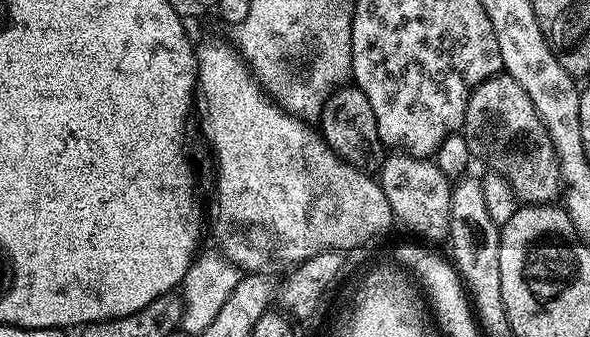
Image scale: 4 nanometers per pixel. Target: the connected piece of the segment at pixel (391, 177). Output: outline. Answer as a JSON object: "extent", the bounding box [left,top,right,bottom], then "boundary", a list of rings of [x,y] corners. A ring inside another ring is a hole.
{"extent":[380,151,451,242],"boundary":[[[394,151],[383,156],[380,166],[380,184],[395,218],[403,221],[414,233],[427,242],[445,242],[450,236],[450,190],[451,178],[445,177],[433,160],[414,157],[405,151]]]}

